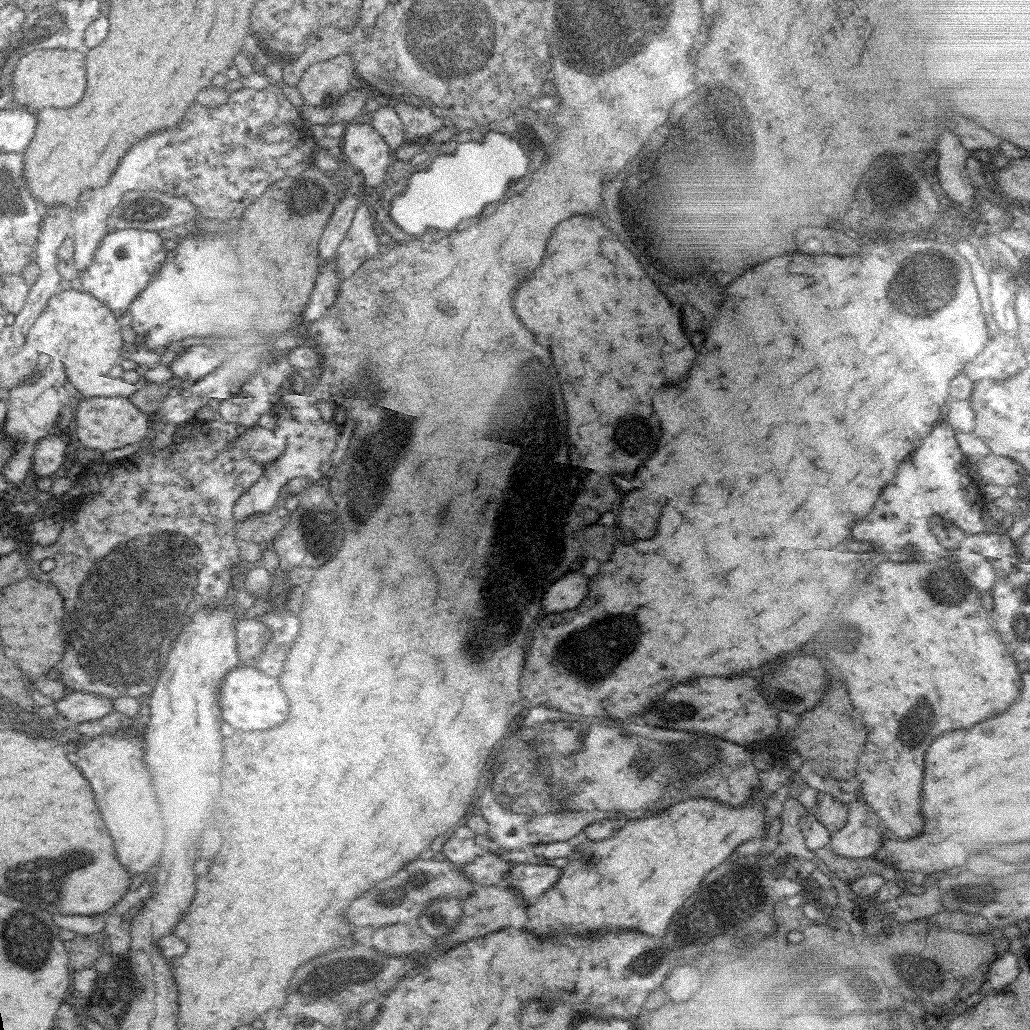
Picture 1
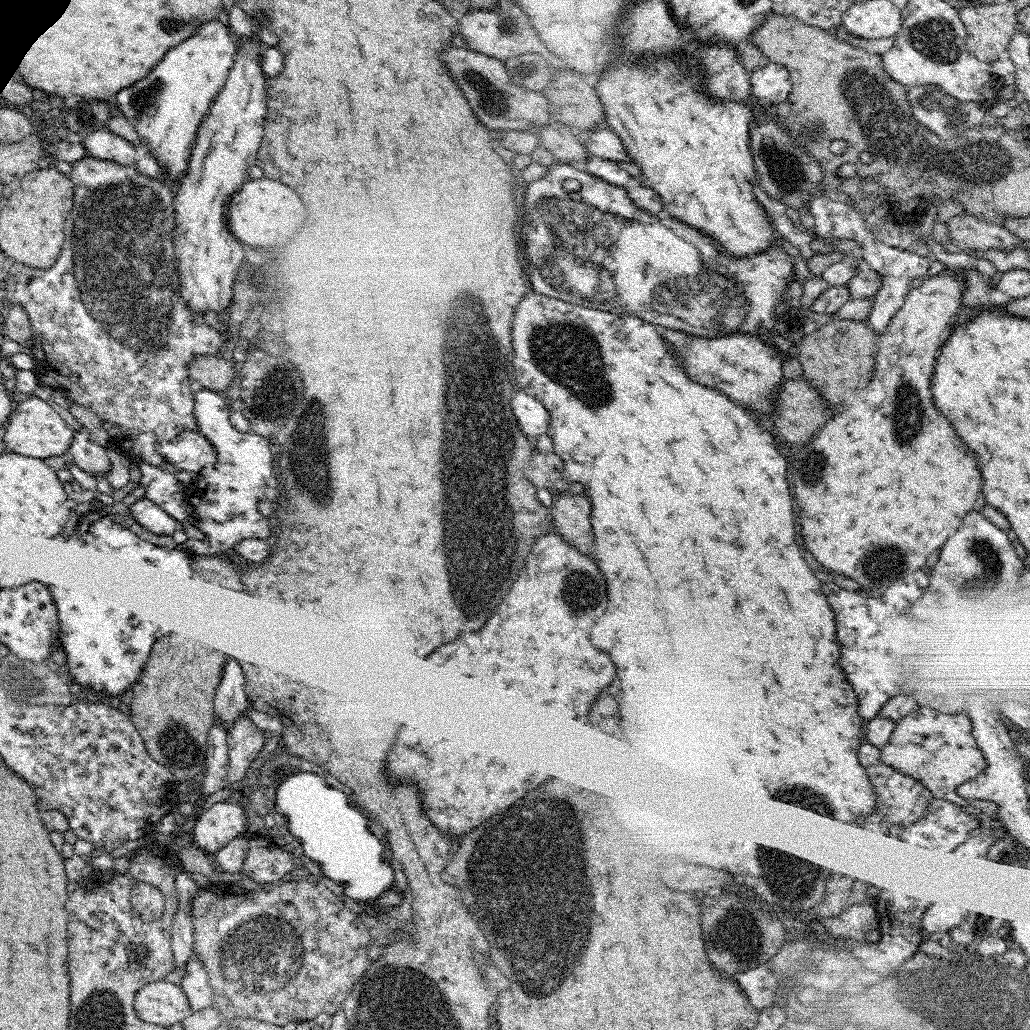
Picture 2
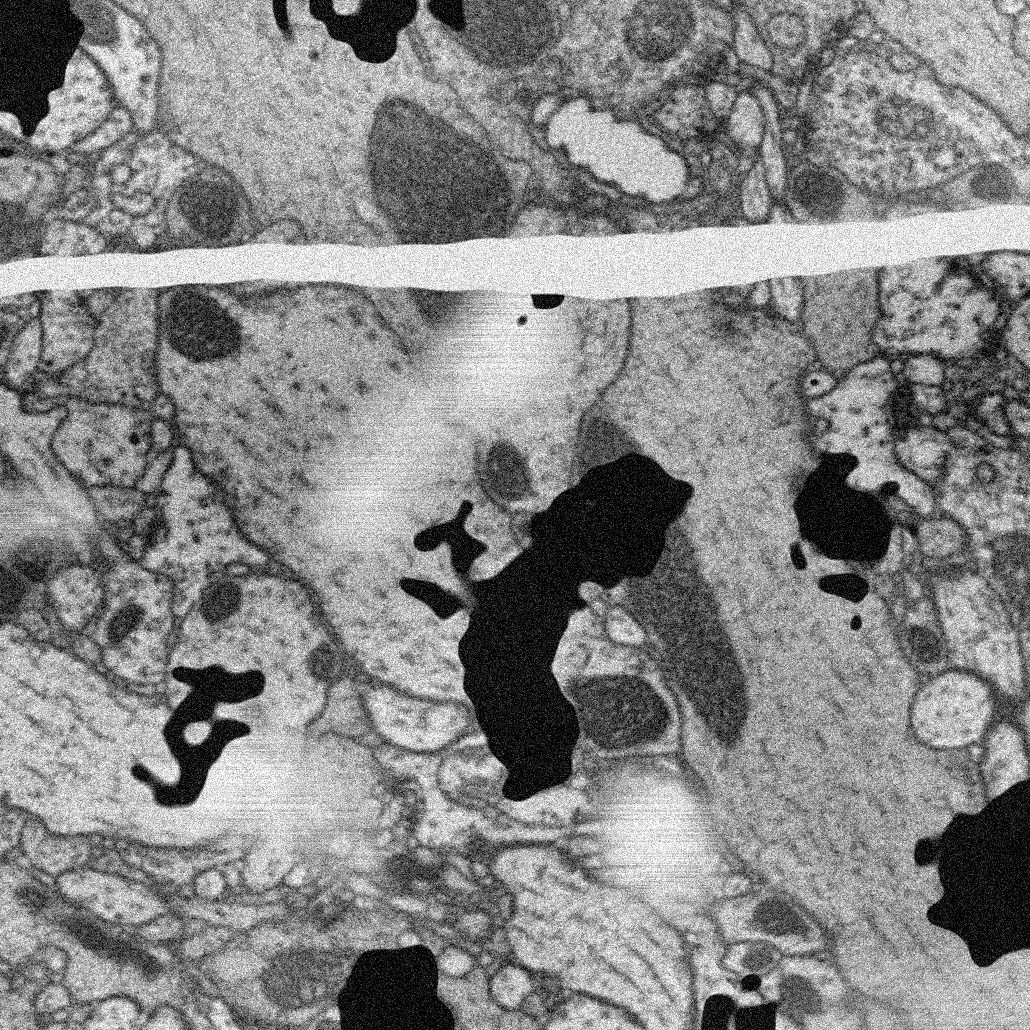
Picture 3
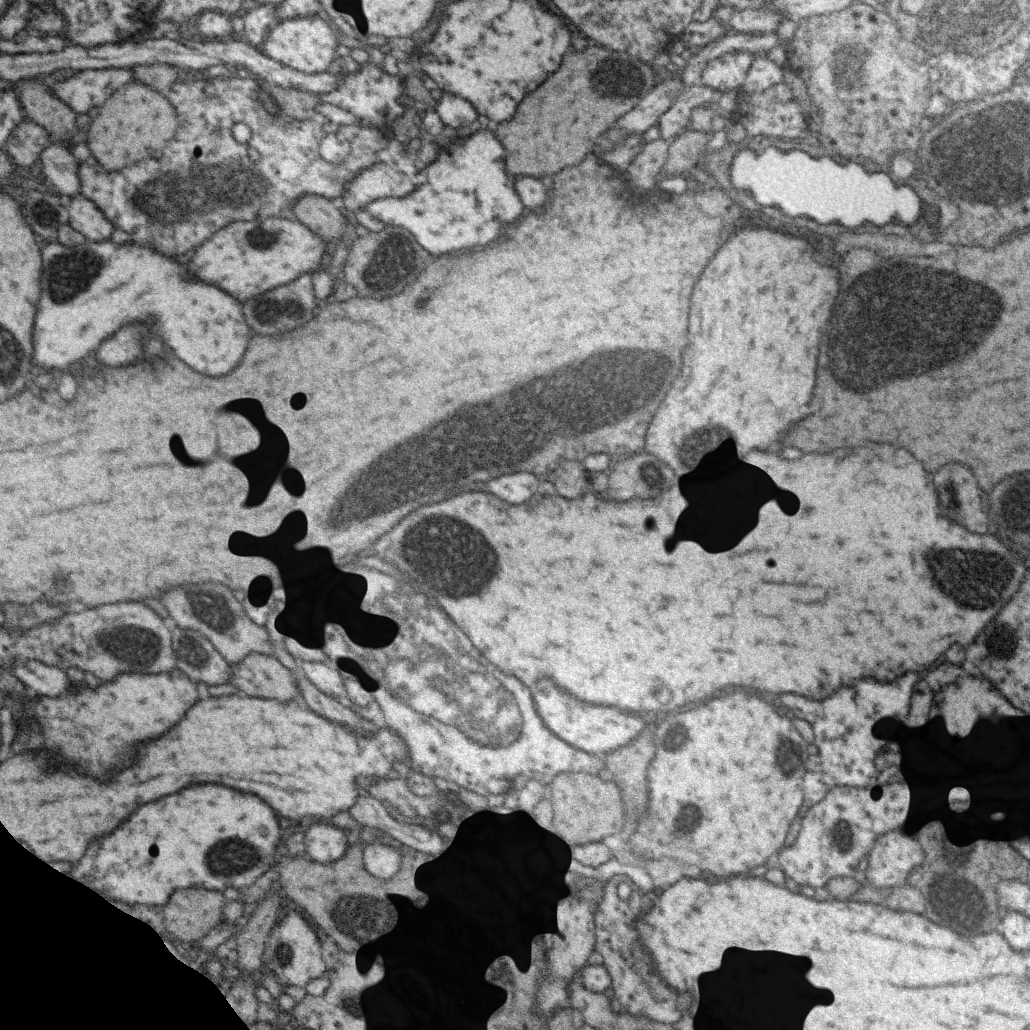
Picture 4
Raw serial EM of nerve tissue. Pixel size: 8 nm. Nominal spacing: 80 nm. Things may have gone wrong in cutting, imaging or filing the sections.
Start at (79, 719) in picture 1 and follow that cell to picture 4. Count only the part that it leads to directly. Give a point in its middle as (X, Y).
(85, 218)

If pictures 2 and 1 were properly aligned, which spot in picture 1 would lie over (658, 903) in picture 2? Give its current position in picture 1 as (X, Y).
(808, 211)

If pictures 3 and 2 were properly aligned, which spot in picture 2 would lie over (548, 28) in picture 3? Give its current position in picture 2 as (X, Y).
(365, 995)

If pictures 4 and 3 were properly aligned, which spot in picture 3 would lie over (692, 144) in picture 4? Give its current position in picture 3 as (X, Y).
(721, 195)

